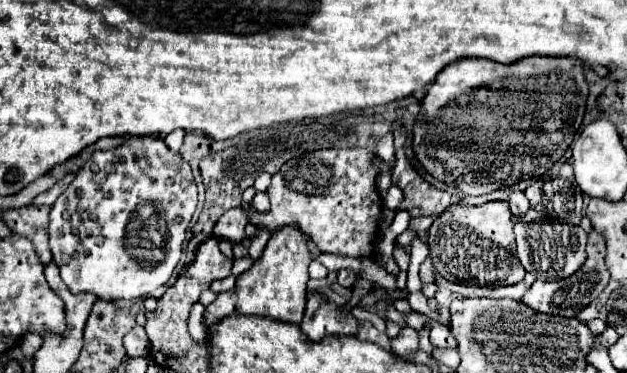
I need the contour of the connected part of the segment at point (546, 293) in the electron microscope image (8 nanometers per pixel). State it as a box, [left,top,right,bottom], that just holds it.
[524,228,610,318]

